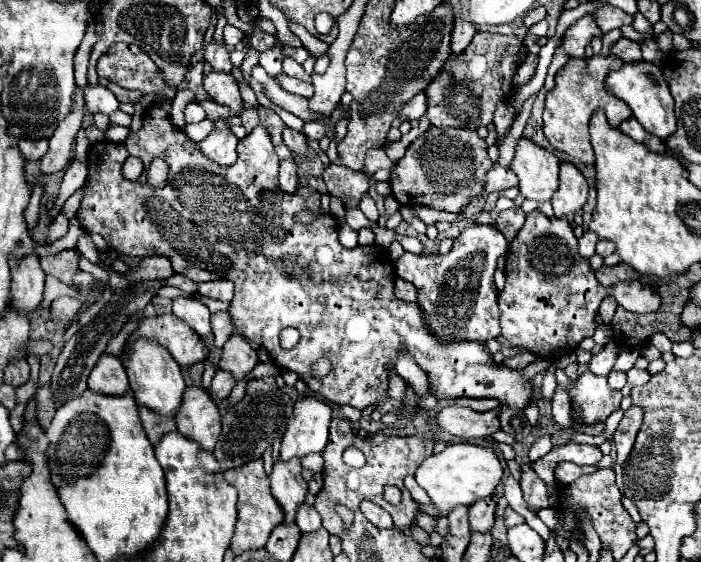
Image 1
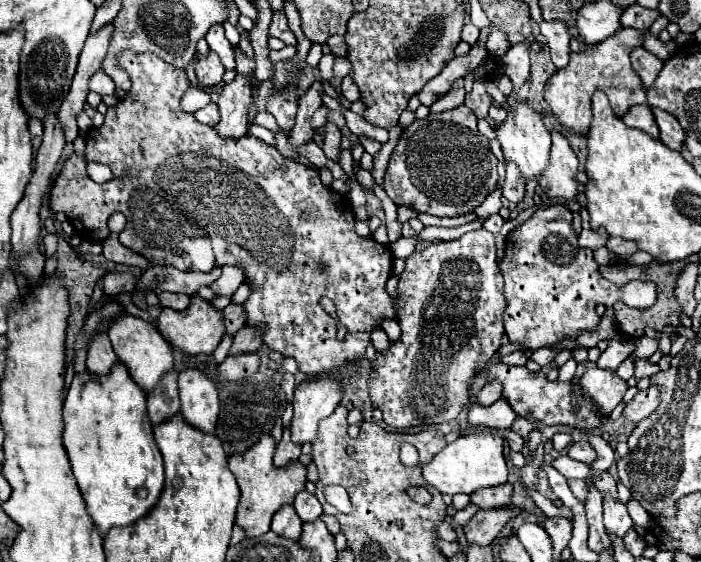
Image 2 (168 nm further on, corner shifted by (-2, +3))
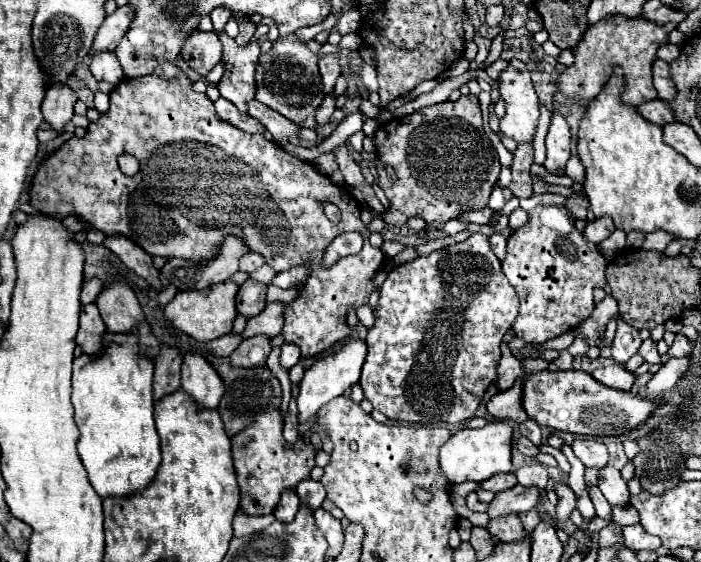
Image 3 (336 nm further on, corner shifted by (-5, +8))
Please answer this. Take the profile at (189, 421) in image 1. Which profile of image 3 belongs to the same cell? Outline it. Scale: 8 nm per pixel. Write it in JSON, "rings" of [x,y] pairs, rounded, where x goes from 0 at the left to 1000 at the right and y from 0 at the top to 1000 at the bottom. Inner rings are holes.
{"rings":[[[267,630],[261,637],[258,690],[275,708],[284,726],[307,730],[321,698],[318,676],[307,655],[284,630]]]}

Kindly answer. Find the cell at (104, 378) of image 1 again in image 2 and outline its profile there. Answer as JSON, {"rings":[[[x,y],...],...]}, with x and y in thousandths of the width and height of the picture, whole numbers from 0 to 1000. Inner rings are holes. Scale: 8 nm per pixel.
{"rings":[[[148,593],[143,600],[137,600],[137,607],[128,607],[126,642],[123,642],[128,664],[134,664],[134,667],[154,664],[165,642],[168,642],[168,635],[157,614],[157,603]]]}

